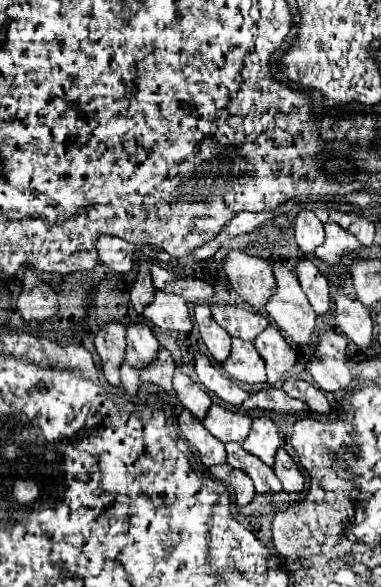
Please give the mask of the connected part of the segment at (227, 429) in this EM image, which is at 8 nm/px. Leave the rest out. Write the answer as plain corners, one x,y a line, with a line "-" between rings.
211,405
203,427
221,443
243,443
251,431
251,419
243,411
231,411
221,405

